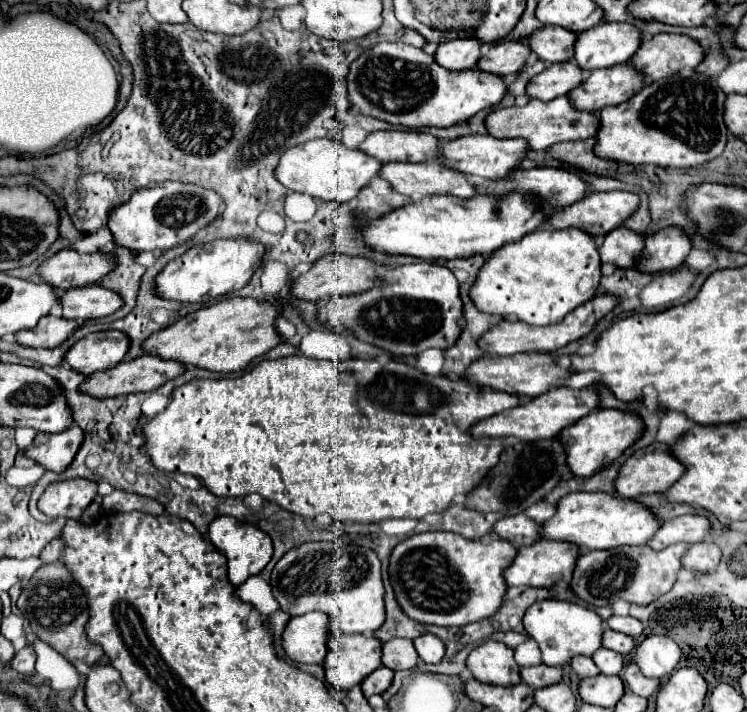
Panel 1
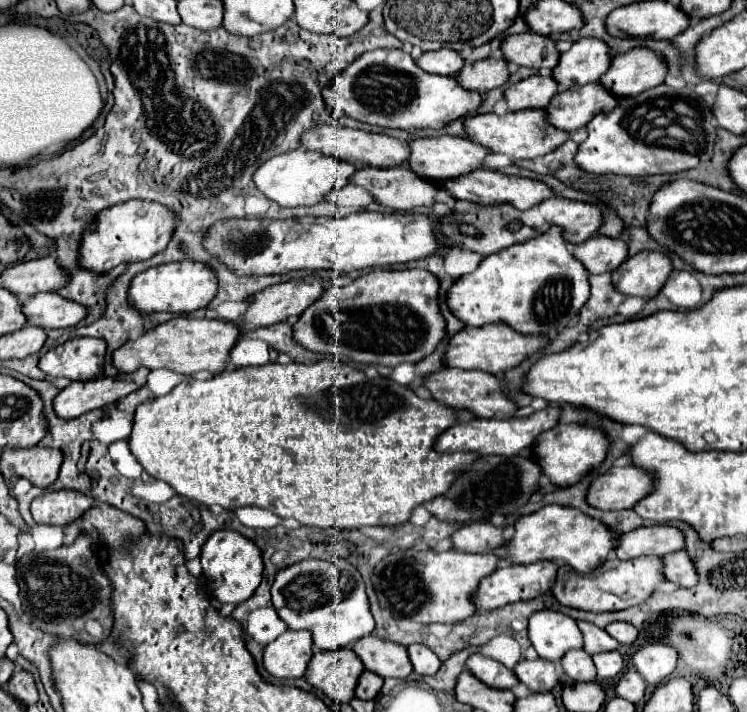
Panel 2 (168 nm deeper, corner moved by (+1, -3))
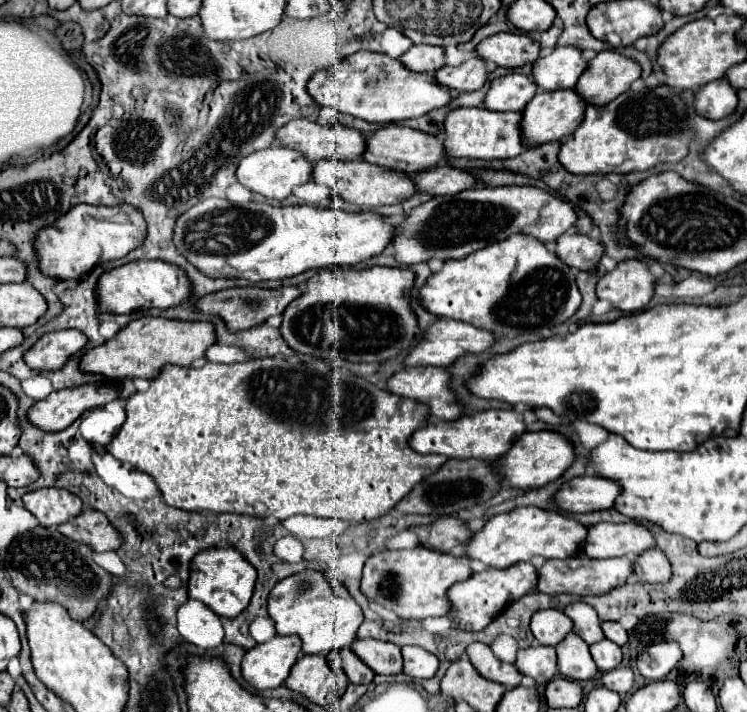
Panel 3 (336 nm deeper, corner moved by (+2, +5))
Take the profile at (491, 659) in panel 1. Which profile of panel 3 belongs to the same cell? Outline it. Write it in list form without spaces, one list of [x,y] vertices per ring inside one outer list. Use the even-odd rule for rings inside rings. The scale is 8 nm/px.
[[[472,643],[466,649],[470,663],[474,665],[474,669],[488,681],[500,683],[506,689],[514,689],[520,685],[522,681],[522,673],[518,673],[518,669],[510,663],[504,663],[500,659],[496,659],[496,655],[492,653],[492,649],[484,643]],[[506,677],[516,677],[516,679],[506,679]]]

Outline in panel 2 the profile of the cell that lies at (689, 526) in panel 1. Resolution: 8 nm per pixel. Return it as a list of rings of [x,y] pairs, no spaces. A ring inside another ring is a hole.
[[[649,525],[629,531],[621,537],[615,551],[619,559],[635,559],[641,555],[669,555],[685,545],[685,535],[671,525]]]

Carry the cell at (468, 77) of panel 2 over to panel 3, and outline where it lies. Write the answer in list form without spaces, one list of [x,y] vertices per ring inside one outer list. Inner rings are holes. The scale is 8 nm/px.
[[[472,57],[458,67],[442,67],[434,73],[434,81],[438,85],[444,85],[458,93],[480,89],[486,83],[486,77],[488,73],[484,69],[484,61],[478,61],[478,57]]]

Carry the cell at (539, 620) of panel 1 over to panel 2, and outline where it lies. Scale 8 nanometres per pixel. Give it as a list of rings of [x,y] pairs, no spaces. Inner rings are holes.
[[[541,609],[529,617],[529,639],[541,659],[559,661],[571,649],[583,649],[577,621],[559,611]]]

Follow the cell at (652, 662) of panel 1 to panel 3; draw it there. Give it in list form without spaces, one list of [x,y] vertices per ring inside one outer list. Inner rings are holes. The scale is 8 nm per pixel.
[[[656,643],[638,655],[638,671],[648,681],[664,679],[680,661],[682,651],[678,643]]]

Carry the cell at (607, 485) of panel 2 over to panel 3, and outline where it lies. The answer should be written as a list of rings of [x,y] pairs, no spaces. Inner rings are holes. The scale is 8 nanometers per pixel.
[[[574,477],[556,491],[554,503],[558,509],[568,513],[588,513],[588,511],[602,511],[614,505],[620,487],[612,485],[602,477]]]

